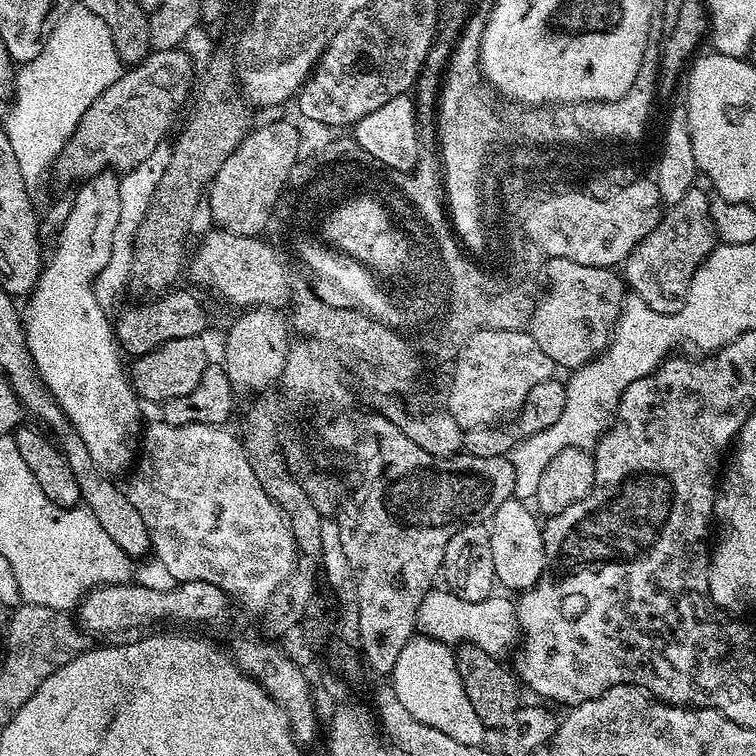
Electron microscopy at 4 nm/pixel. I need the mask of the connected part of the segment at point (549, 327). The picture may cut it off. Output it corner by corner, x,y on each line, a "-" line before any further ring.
557,256
543,261
542,276
552,283
552,289
537,299
527,331
561,369
578,369
596,359
607,347
612,328
624,307
625,281
613,269
582,266
582,262

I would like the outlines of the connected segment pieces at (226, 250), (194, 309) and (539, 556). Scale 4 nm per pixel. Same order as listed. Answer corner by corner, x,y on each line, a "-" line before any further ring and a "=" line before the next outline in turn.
211,230
201,235
196,248
196,253
191,253
186,264
187,275
192,275
192,280
202,287
212,287
220,296
225,296
232,304
244,304
240,306
280,306
280,303
288,296
288,276
284,268
276,264
277,250
267,239
260,236
239,236
233,232
223,230
=
165,290
155,298
148,298
145,304
132,304
120,317
115,317
114,331
118,347
125,357
135,358
150,354
158,346
178,338
194,338
203,333
208,324
208,316
200,305
200,300
192,292
=
515,498
507,500
498,506
487,523
495,570
494,577
501,585
503,583
514,592
532,588
544,572
543,529
535,513
527,508
529,507
521,500

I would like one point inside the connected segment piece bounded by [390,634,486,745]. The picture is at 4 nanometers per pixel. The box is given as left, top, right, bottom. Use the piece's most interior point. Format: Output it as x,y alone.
425,679

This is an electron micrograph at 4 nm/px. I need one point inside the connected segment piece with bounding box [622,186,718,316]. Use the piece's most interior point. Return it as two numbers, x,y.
658,270

